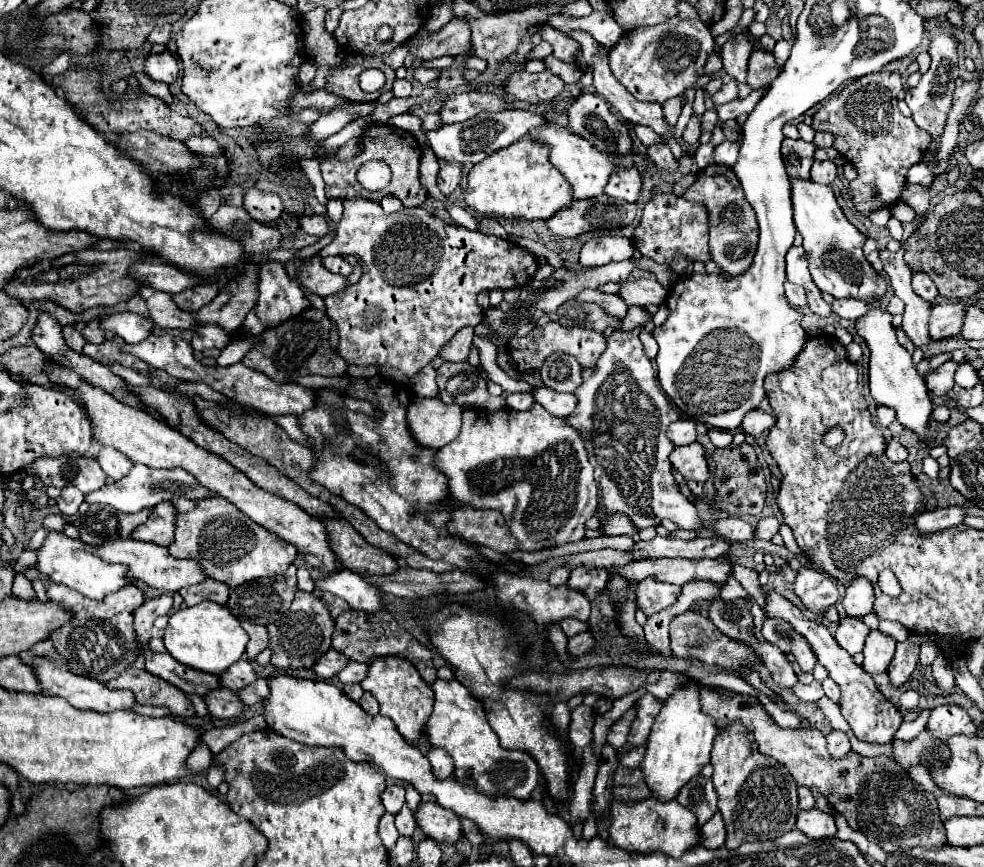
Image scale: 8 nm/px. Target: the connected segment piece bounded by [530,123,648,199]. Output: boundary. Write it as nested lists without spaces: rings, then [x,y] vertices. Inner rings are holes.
[[[548,123],[548,125],[542,125],[538,129],[532,129],[530,131],[530,137],[534,141],[546,143],[550,147],[550,161],[570,181],[572,191],[574,191],[574,199],[592,199],[592,197],[602,195],[604,193],[604,187],[608,183],[608,177],[616,169],[632,169],[632,167],[636,167],[636,171],[640,175],[644,175],[646,169],[648,169],[648,159],[642,153],[632,153],[632,155],[604,153],[604,151],[596,149],[590,141],[584,141],[580,135],[574,135],[568,129],[558,127],[554,123]]]

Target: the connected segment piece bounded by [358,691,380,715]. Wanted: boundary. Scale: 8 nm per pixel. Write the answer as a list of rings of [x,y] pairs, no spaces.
[[[368,691],[362,695],[362,699],[360,699],[358,703],[360,703],[360,707],[362,707],[366,713],[370,713],[370,715],[378,715],[378,711],[380,711],[378,701],[376,701]]]

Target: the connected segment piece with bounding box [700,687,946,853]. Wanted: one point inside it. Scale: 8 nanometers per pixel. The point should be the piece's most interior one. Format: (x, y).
(876, 795)

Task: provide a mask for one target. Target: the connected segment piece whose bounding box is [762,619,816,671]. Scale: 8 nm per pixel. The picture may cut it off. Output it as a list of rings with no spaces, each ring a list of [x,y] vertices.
[[[764,619],[762,635],[768,643],[782,649],[782,653],[792,655],[798,661],[802,671],[812,671],[814,669],[816,655],[808,647],[808,641],[804,641],[804,637],[800,637],[794,629],[790,629],[788,623],[784,623],[780,619]]]

